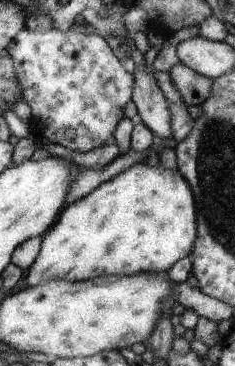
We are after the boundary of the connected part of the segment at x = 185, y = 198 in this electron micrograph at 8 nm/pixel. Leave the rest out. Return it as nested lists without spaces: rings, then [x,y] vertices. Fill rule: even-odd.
[[[137,162],[125,168],[121,174],[99,184],[87,196],[66,205],[56,225],[44,235],[39,255],[29,268],[27,285],[37,286],[47,280],[63,278],[67,281],[83,281],[104,276],[133,276],[133,274],[159,274],[168,272],[173,264],[192,254],[197,240],[197,204],[192,187],[178,168],[149,167]]]

